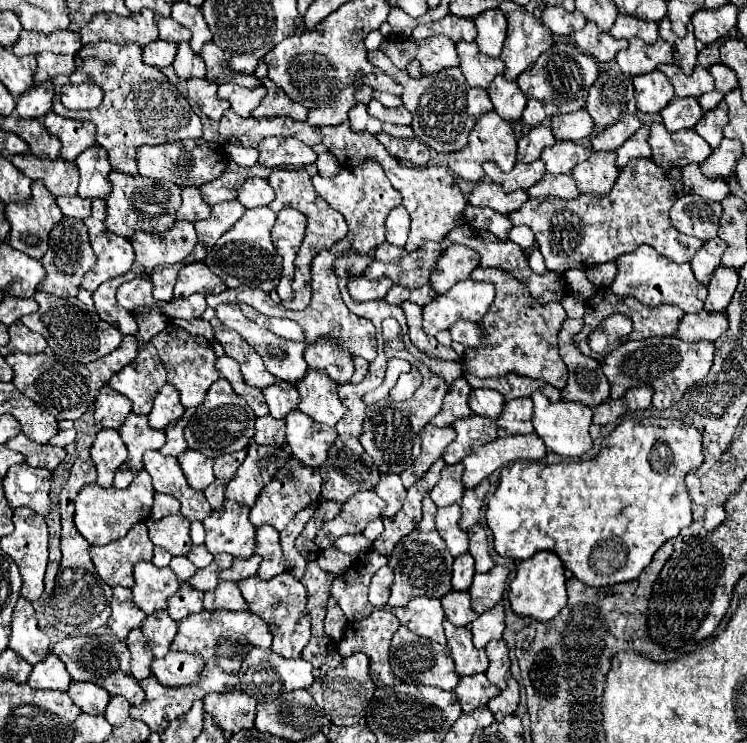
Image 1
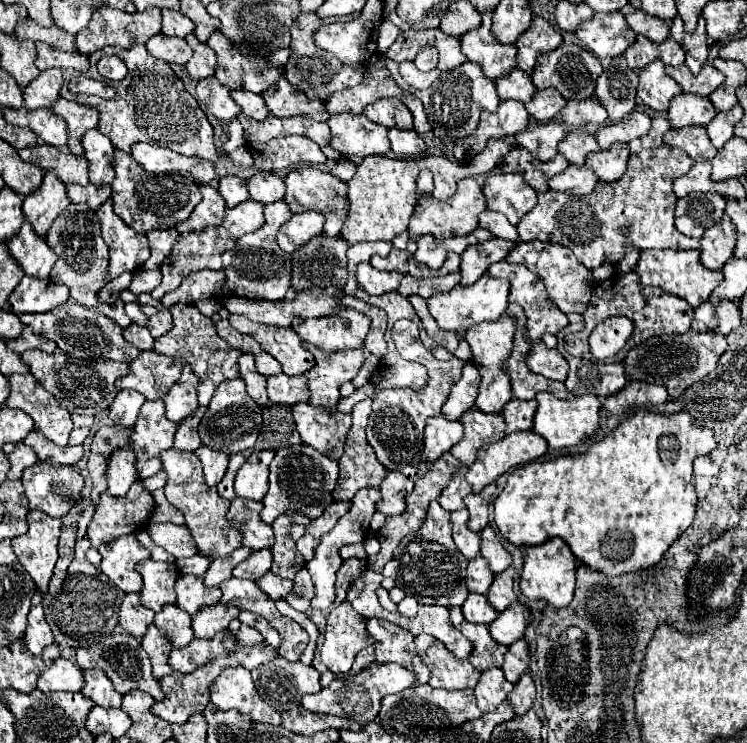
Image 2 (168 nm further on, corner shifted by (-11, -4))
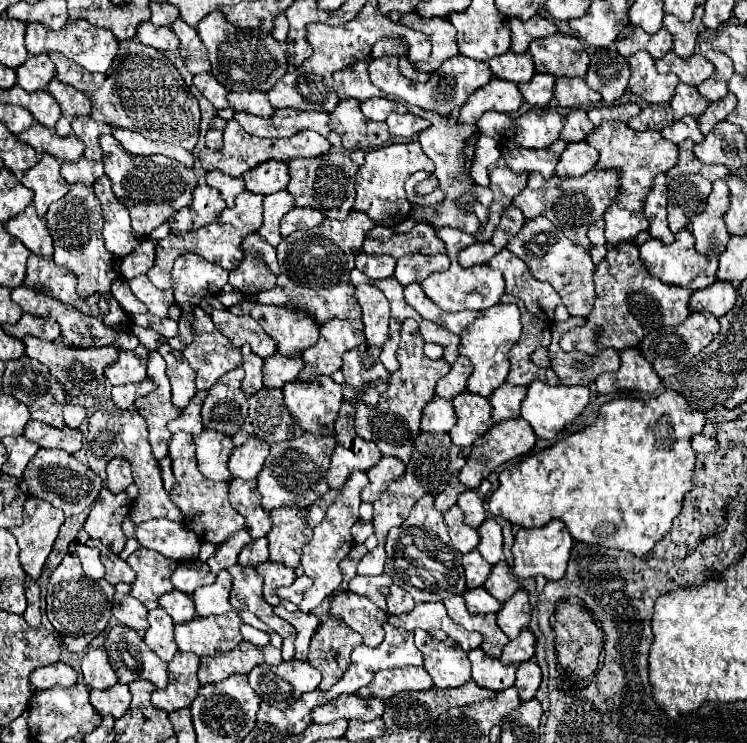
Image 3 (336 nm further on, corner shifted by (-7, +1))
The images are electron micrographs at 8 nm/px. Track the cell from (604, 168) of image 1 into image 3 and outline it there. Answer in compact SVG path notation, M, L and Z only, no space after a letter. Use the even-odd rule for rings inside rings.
M609 120L587 134L587 142L597 148L599 162L597 170L617 170L619 172L619 196L603 214L605 220L605 240L615 246L621 242L633 242L637 234L649 228L643 213L643 201L651 192L657 174L673 168L677 164L677 146L661 136L661 132L635 132L619 120Z

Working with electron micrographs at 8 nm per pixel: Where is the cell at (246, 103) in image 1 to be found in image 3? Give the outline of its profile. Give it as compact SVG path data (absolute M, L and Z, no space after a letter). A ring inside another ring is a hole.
M229 92L227 100L235 112L249 112L261 118L269 118L275 112L263 92Z

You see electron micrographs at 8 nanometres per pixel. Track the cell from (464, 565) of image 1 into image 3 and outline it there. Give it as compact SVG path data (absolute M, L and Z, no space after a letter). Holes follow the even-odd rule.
M471 550L463 556L463 568L467 578L467 588L479 588L491 574L491 564L487 564L477 550Z

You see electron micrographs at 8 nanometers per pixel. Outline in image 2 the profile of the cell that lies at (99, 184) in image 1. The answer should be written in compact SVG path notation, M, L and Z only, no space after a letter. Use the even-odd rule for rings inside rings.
M91 129L83 135L85 157L89 161L89 179L95 185L111 185L113 179L113 159L115 149L107 137L97 129Z

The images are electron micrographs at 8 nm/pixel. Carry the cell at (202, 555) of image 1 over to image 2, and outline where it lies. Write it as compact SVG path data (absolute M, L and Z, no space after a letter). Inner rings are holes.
M167 449L161 453L163 469L167 473L167 485L165 485L165 497L171 505L183 511L185 515L185 525L191 529L199 555L207 557L209 561L227 557L233 549L239 547L241 535L235 529L229 529L225 513L227 513L227 499L221 499L217 495L217 489L209 487L203 481L203 471L199 465L199 459L193 453L179 453L175 449Z

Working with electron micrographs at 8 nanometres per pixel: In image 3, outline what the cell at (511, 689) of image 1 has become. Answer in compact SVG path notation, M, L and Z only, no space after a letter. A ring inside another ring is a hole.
M533 660L521 662L517 666L517 680L515 680L515 688L519 688L519 698L523 702L531 700L539 690L539 684L541 684L541 668L537 666L537 662Z

